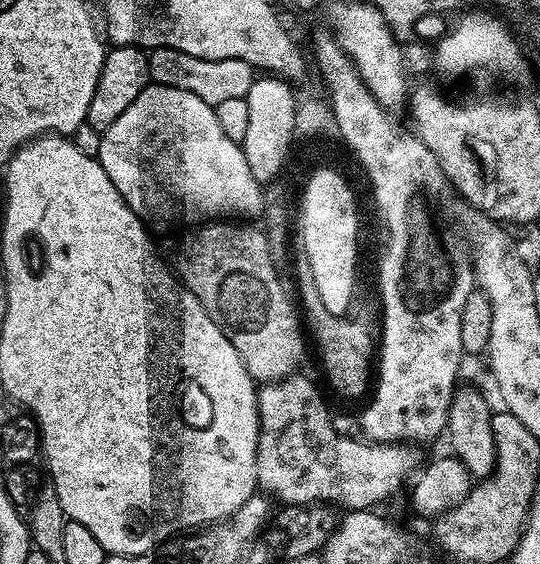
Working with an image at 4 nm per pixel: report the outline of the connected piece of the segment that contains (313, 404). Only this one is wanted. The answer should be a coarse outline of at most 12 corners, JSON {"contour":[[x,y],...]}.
{"contour":[[303,373],[263,384],[273,500],[376,509],[415,446],[338,434]]}

